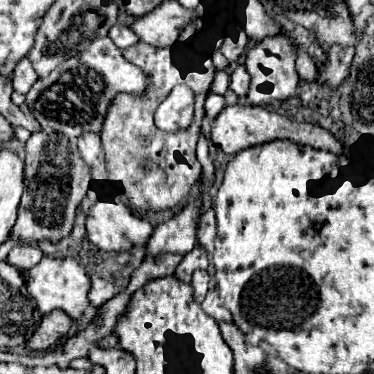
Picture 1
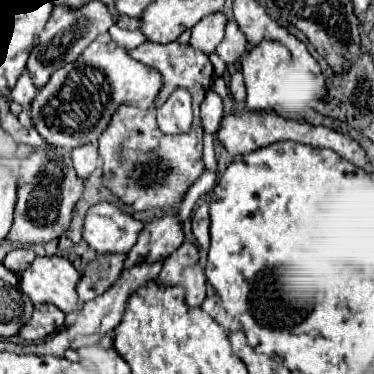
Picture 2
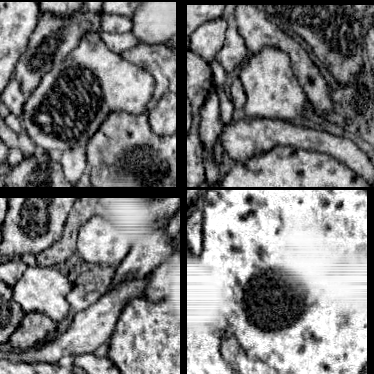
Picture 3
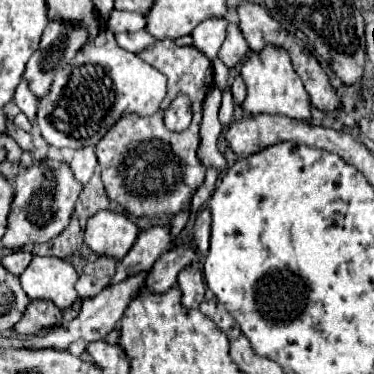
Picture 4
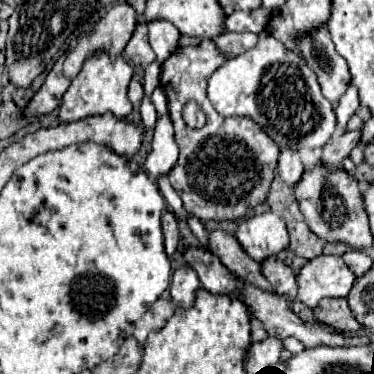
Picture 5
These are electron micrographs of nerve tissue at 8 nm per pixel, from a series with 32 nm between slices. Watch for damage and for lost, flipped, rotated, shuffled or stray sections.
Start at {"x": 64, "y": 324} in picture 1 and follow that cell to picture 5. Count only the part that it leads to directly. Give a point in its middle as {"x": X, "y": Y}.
{"x": 335, "y": 313}

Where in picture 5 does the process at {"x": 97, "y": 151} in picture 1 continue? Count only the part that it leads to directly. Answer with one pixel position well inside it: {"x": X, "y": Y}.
{"x": 289, "y": 167}

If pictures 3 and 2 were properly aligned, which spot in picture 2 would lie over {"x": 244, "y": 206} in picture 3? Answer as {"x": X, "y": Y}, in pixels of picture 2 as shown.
{"x": 251, "y": 203}

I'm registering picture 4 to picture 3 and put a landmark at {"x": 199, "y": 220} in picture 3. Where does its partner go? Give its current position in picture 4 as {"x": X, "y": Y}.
{"x": 206, "y": 217}

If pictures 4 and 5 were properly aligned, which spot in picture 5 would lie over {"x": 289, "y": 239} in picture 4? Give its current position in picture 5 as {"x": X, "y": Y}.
{"x": 84, "y": 239}

